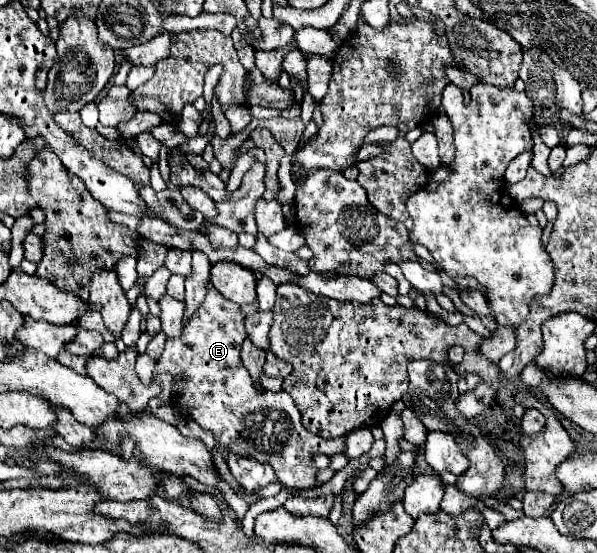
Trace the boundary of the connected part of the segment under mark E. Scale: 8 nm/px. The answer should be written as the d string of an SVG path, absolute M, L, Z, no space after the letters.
M209 286L205 302L183 328L183 334L179 338L167 338L155 372L171 372L173 378L179 374L187 376L183 392L177 396L175 404L185 418L191 418L213 432L219 446L229 448L239 456L271 464L279 482L287 488L311 488L317 474L311 456L317 452L327 456L343 452L346 436L323 440L307 432L293 398L285 390L259 390L255 382L251 382L239 356L245 338L245 316L241 308L235 306L235 302L227 302L227 298Z

